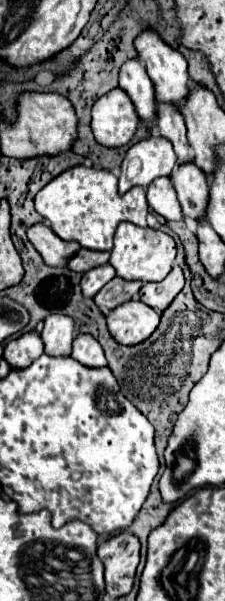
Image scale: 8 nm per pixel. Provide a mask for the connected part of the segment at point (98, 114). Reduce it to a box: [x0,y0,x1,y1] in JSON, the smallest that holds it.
[92,88,140,146]

